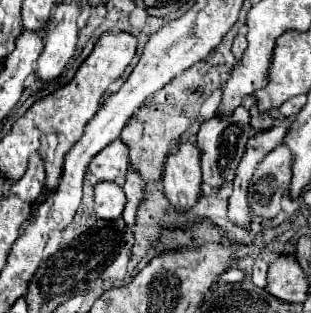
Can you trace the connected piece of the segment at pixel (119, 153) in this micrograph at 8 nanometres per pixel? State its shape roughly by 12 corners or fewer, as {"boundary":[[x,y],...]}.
{"boundary":[[116,139],[88,171],[98,181],[126,177],[128,147]]}

